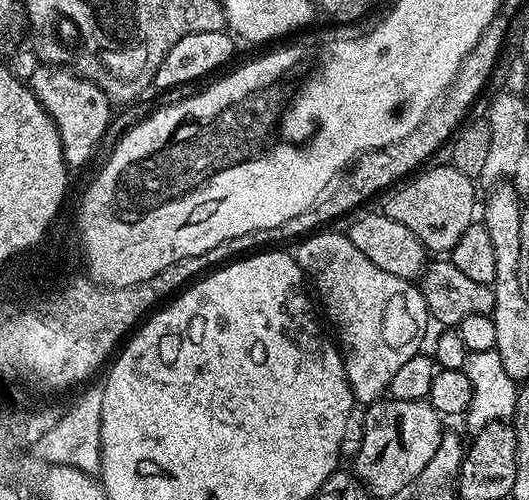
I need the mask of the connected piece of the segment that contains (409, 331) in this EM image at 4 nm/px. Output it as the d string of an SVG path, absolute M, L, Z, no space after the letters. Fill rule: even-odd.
M319 231L304 238L298 244L298 249L295 249L295 256L339 327L339 345L343 350L345 374L353 392L353 400L358 406L368 407L390 388L399 367L422 352L421 344L425 341L429 325L431 326L428 298L410 278L376 267L375 263L371 263L355 247L348 234L325 232L329 231Z

